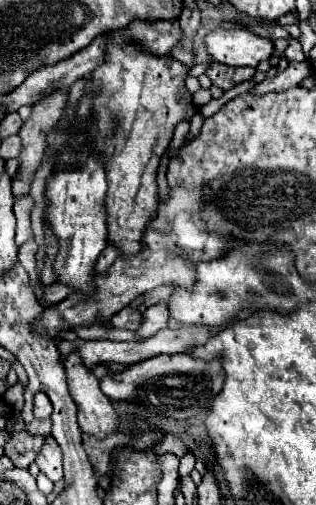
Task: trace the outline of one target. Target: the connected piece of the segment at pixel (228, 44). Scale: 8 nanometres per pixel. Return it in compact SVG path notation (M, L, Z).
M213 29L205 37L205 49L213 61L231 65L231 67L257 67L259 61L273 55L273 43L245 29Z

